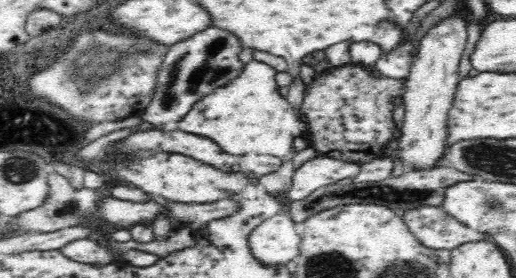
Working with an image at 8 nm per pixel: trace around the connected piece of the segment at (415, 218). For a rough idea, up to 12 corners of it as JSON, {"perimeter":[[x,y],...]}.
{"perimeter":[[442,205],[406,210],[413,236],[432,251],[488,240]]}

